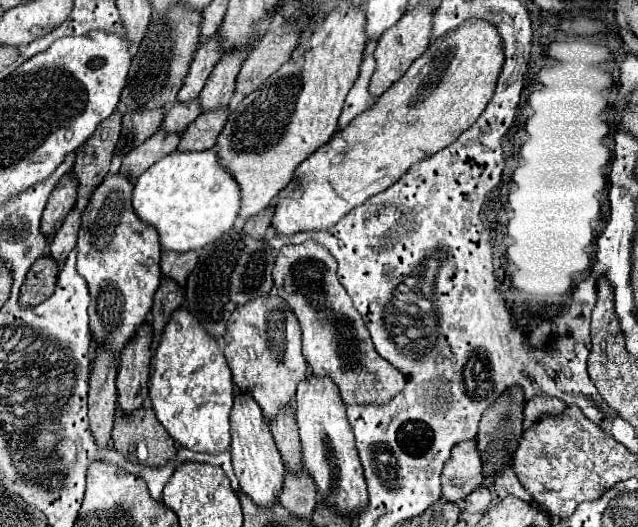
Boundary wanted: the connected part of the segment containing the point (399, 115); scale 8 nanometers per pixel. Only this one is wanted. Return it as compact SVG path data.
M471 20L437 38L433 44L429 44L427 52L411 64L405 76L375 102L373 108L357 116L345 130L337 130L323 148L315 150L315 154L297 166L293 180L275 196L275 214L271 222L273 230L279 236L289 236L305 230L315 232L331 228L355 206L389 188L413 164L455 142L459 134L465 132L485 110L493 96L501 66L501 38L495 26L489 22Z

